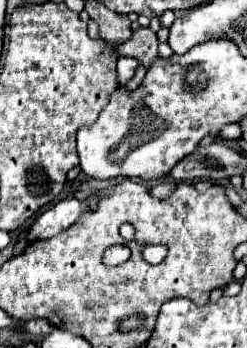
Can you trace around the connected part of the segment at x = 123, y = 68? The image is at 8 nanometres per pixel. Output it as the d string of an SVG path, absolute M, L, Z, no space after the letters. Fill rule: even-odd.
M126 56L120 58L120 60L118 60L118 82L120 82L120 84L126 84L126 82L134 76L136 66L138 66L138 60L126 58Z

